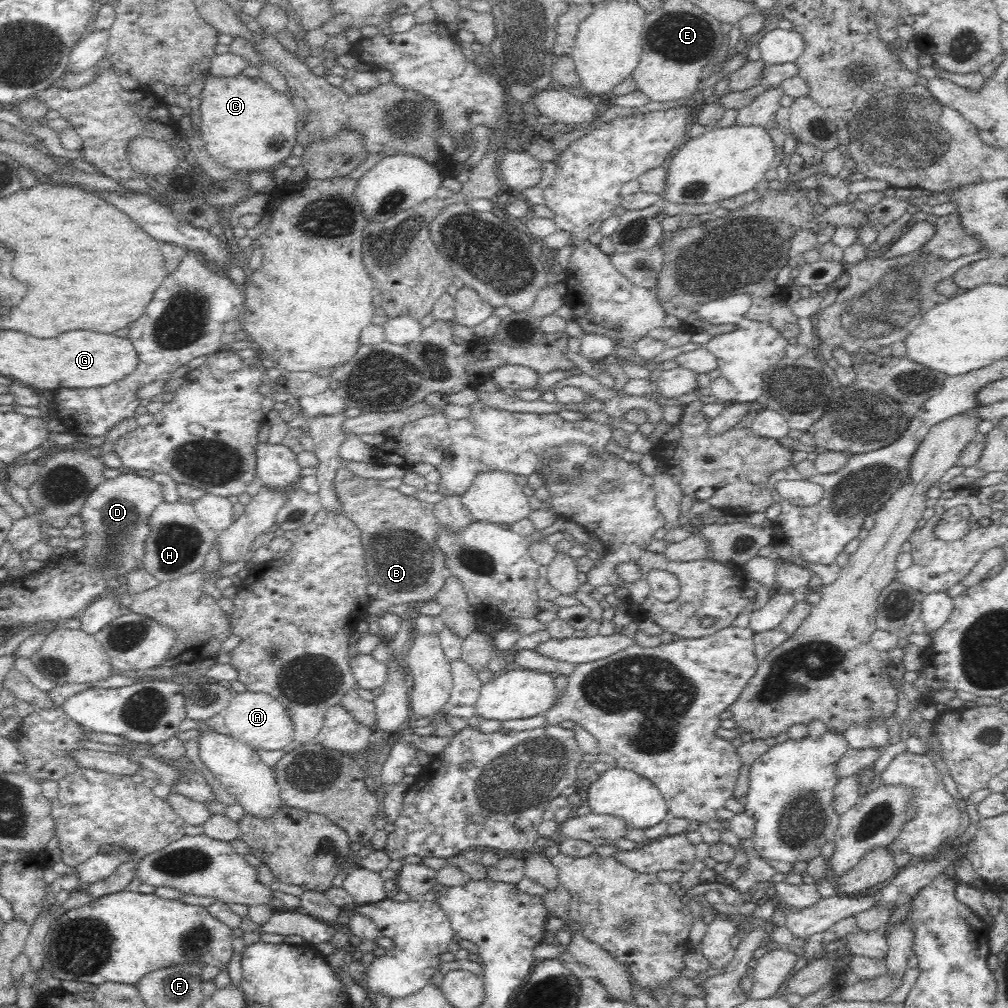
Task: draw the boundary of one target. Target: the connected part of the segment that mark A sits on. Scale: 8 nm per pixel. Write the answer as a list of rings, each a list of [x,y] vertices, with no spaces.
[[[242,692],[232,698],[230,706],[222,713],[228,737],[259,750],[282,750],[294,740],[295,730],[288,710],[271,695]]]

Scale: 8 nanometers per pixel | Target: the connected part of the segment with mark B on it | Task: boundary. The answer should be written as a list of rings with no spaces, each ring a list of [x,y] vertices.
[[[345,466],[338,469],[334,486],[347,517],[360,529],[366,573],[370,577],[370,583],[378,586],[377,594],[367,612],[372,617],[379,617],[389,609],[396,609],[399,604],[434,601],[447,577],[444,573],[445,554],[436,542],[440,525],[435,517],[434,505],[422,502],[414,495],[406,495],[398,489],[384,487],[379,476],[367,478],[363,475],[354,475]]]

